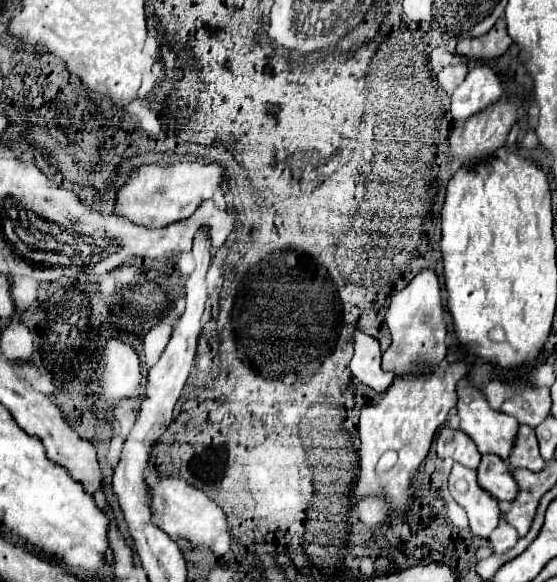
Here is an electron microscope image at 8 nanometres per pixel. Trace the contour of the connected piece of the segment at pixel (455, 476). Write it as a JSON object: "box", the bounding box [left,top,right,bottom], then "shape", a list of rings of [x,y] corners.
{"box":[449,463,501,537],"shape":[[[455,463],[449,475],[449,491],[453,499],[467,511],[473,535],[489,537],[499,525],[501,509],[499,501],[495,501],[495,497],[477,485],[477,471]]]}

